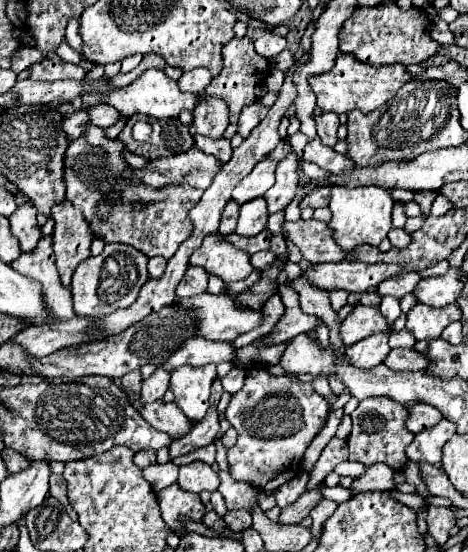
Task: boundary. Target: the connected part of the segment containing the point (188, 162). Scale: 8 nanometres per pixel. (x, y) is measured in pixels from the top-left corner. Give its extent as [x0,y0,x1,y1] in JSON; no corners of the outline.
[132,147,222,189]

